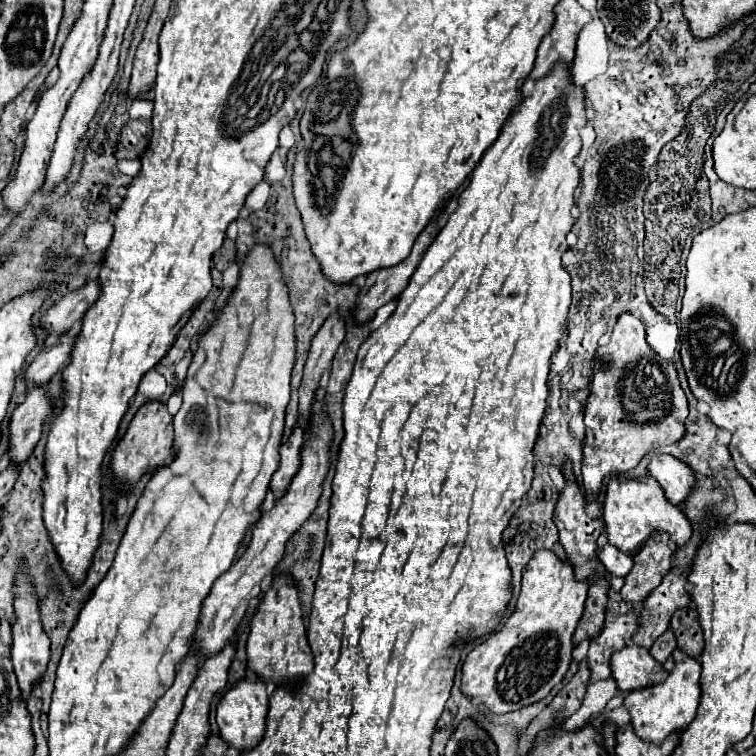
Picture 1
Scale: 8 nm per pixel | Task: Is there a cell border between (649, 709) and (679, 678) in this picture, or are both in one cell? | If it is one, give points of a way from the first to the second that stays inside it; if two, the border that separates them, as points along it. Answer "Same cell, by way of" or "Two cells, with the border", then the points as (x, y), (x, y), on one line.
Same cell, by way of (666, 688)

